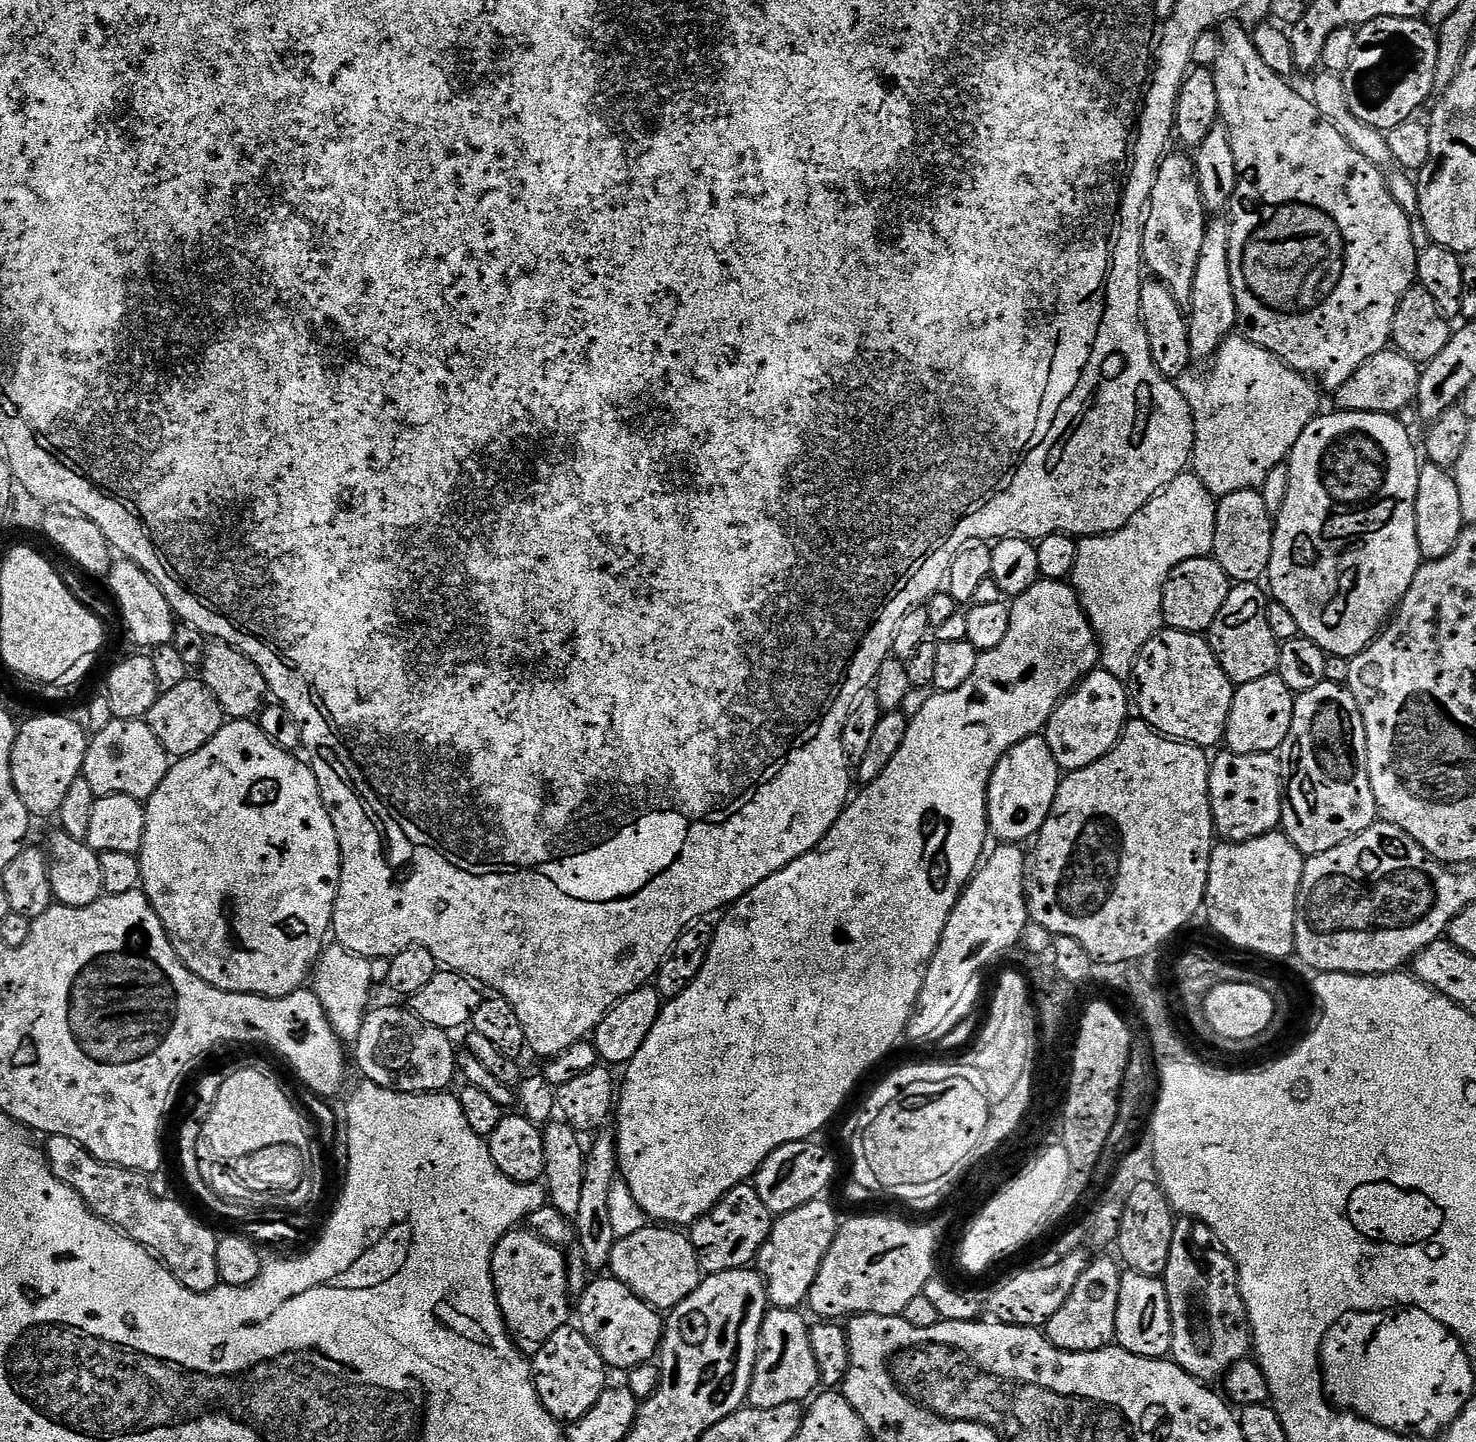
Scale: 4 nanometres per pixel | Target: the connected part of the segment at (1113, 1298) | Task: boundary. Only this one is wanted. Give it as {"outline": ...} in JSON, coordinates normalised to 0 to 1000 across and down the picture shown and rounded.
{"outline":[[[748,871],[741,873],[736,881],[730,886],[725,900],[709,919],[710,930],[723,938],[743,938],[751,934],[756,929],[757,896],[760,895],[760,879],[755,873]]]}

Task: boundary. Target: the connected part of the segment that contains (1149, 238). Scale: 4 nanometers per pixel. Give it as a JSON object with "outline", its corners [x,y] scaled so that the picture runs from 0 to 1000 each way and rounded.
{"outline":[[[789,107],[783,119],[779,144],[775,151],[774,182],[783,193],[787,194],[795,204],[795,209],[805,215],[809,204],[809,187],[812,187],[812,176],[817,157],[817,145],[812,129],[810,115],[807,107]]]}

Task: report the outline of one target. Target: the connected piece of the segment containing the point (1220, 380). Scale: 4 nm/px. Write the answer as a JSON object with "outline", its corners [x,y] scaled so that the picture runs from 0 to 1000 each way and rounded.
{"outline":[[[835,232],[829,236],[820,255],[821,256],[816,259],[811,257],[802,258],[798,264],[799,273],[808,285],[810,299],[807,327],[825,345],[839,340],[856,339],[859,329],[872,320],[882,298],[885,298],[886,293],[895,285],[894,277],[892,275],[892,267],[883,258],[877,258],[865,247],[839,232]]]}

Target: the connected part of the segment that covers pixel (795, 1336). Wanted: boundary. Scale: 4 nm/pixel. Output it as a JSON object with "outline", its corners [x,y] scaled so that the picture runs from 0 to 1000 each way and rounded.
{"outline":[[[521,906],[520,911],[518,912],[515,938],[507,965],[506,973],[509,976],[524,976],[541,974],[547,972],[556,962],[555,947],[549,933],[549,918],[542,911],[539,907]]]}

